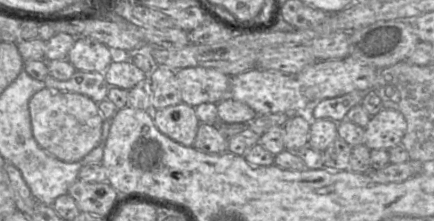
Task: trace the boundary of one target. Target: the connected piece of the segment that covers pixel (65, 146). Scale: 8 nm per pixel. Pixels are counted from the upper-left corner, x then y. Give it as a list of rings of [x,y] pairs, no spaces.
[[[44,88],[31,97],[28,108],[33,138],[42,150],[55,158],[66,162],[80,162],[103,144],[106,120],[98,103],[87,96]]]

